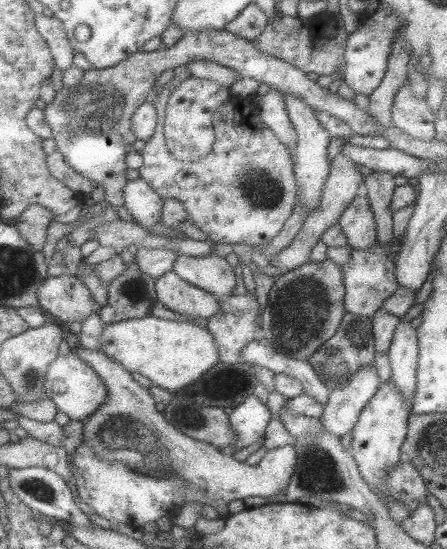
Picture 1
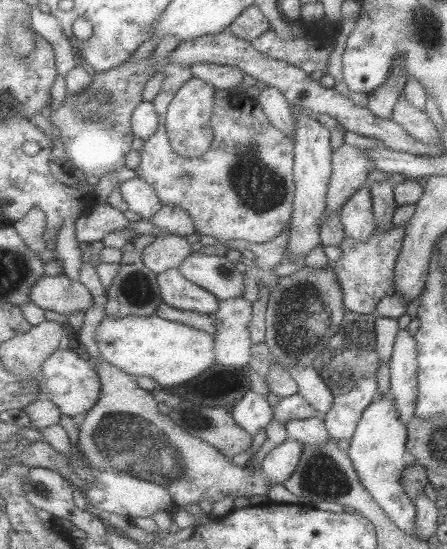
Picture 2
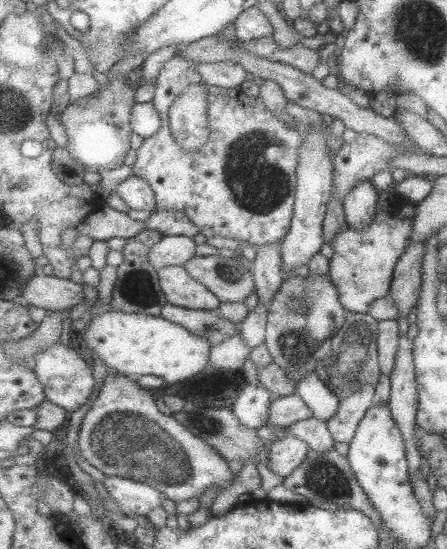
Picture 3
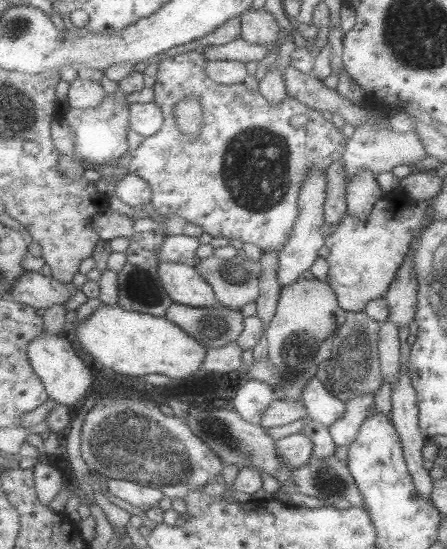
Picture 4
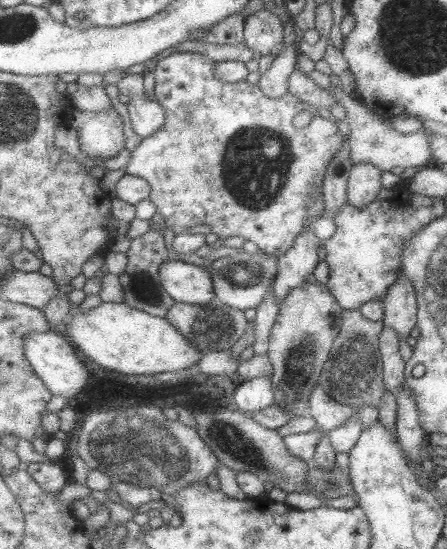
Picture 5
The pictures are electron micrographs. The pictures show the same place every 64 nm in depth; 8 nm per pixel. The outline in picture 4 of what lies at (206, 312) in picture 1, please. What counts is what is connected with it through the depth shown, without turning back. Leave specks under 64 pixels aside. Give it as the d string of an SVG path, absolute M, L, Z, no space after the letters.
M161 263L160 276L175 303L199 308L218 304L213 286L192 264Z

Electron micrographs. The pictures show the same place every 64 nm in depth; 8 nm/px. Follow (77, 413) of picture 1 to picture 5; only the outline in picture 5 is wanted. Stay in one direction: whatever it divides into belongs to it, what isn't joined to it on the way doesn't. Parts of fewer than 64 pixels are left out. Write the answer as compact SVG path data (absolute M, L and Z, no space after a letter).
M53 330L45 333L31 333L25 340L25 349L27 358L31 361L35 372L44 380L47 388L50 388L55 396L68 398L73 404L75 402L73 398L85 388L91 374L67 336Z

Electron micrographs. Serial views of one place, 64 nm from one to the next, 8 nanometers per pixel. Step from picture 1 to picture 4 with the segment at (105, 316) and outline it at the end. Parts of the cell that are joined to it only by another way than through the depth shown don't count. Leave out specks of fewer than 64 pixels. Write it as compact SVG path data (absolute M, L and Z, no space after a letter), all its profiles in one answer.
M160 228L155 231L137 233L131 238L131 246L126 253L127 261L118 272L119 300L118 305L137 312L151 313L165 317L167 309L174 303L161 281L159 250L167 237Z

